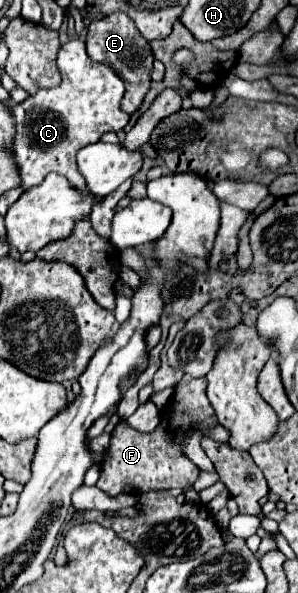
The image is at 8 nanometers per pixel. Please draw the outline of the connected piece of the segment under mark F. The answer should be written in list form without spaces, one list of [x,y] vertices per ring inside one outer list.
[[[188,374],[176,384],[176,390],[164,410],[160,412],[160,424],[154,432],[138,432],[130,428],[126,422],[120,422],[110,440],[110,448],[100,462],[100,480],[96,486],[108,496],[118,496],[124,492],[124,486],[130,484],[136,494],[146,494],[150,490],[166,490],[166,488],[190,488],[200,476],[198,466],[186,458],[182,452],[182,440],[192,432],[200,430],[200,426],[216,426],[214,408],[206,398],[206,378],[190,378]]]

